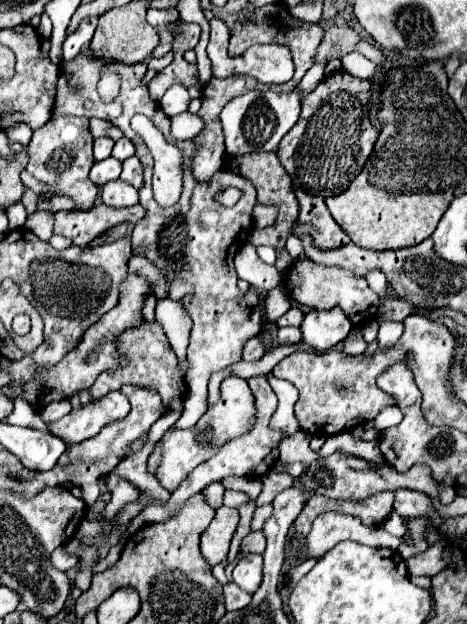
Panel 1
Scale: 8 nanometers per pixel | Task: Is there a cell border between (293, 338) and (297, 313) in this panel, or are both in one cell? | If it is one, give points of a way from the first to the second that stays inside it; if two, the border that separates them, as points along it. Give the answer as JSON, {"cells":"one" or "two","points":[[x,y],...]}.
{"cells":"two","points":[[276,328],[289,326],[300,327]]}

